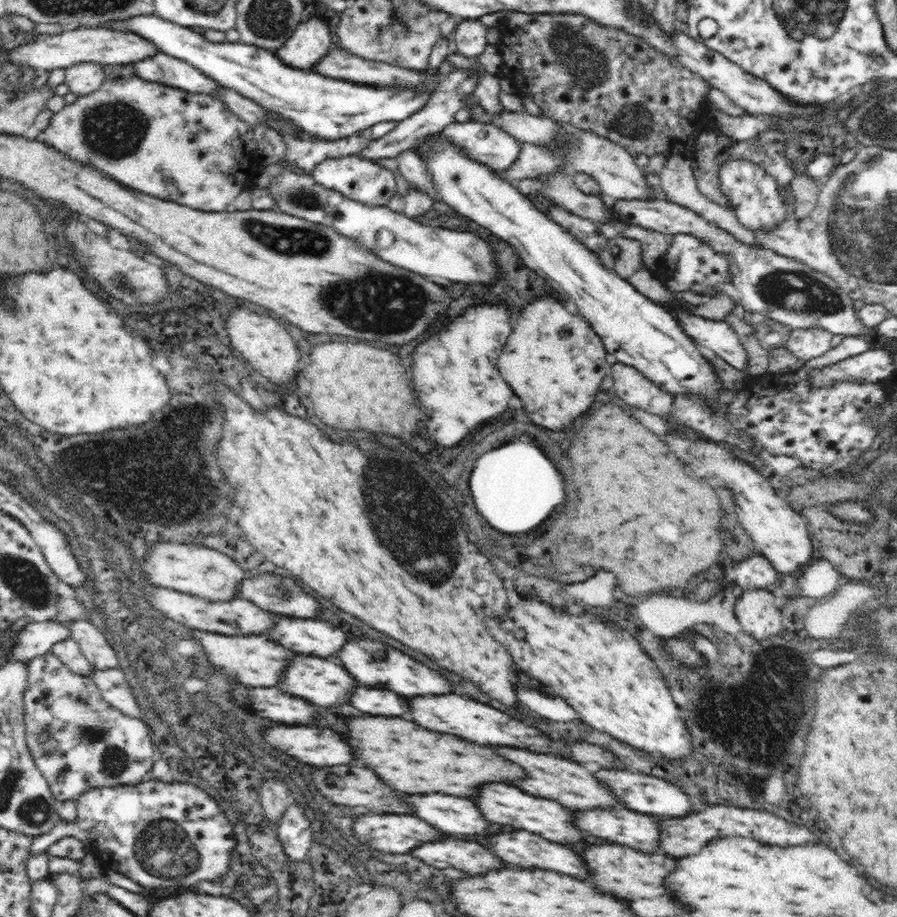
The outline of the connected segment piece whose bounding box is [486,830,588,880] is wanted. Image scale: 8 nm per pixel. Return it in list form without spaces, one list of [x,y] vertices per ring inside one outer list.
[[[498,832],[494,836],[488,836],[488,846],[494,850],[494,854],[514,866],[520,868],[544,868],[544,870],[556,870],[560,874],[568,874],[568,876],[576,876],[578,880],[586,880],[588,878],[588,870],[584,868],[584,862],[580,860],[580,856],[576,852],[572,852],[570,848],[566,848],[563,844],[556,844],[551,840],[544,840],[542,836],[536,836],[532,832]]]

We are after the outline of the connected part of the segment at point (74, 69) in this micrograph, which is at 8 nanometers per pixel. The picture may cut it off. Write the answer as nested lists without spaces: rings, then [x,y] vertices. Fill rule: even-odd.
[[[98,63],[75,64],[65,69],[65,83],[69,92],[87,95],[100,88],[106,80],[106,72]]]

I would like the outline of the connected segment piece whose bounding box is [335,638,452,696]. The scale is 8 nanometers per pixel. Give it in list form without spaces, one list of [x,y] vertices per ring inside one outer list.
[[[350,638],[338,651],[336,659],[340,665],[344,666],[355,682],[360,686],[368,688],[386,688],[402,696],[426,696],[426,694],[448,694],[452,692],[452,686],[448,680],[444,680],[438,672],[430,670],[428,666],[416,662],[414,658],[402,654],[396,648],[386,646],[384,642],[378,640],[368,640],[368,638]]]

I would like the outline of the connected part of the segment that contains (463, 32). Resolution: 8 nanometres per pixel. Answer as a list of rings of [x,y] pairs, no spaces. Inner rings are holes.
[[[465,19],[458,21],[455,31],[448,36],[448,39],[454,40],[458,54],[476,59],[488,44],[486,36],[489,29],[478,19]]]

